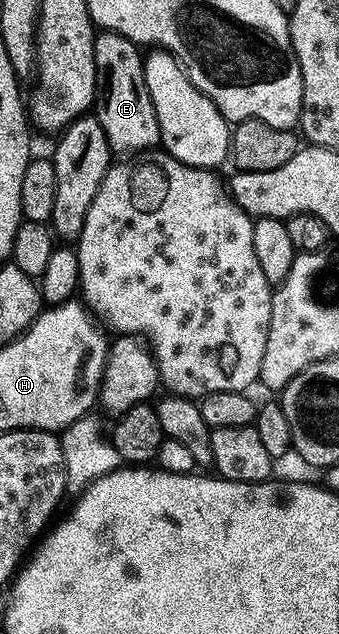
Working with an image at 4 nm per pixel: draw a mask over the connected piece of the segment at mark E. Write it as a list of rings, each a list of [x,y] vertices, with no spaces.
[[[100,31],[96,35],[97,103],[93,112],[101,122],[101,130],[105,130],[107,145],[115,154],[143,154],[159,144],[153,98],[149,98],[149,86],[145,86],[143,57],[140,45],[121,34]]]

